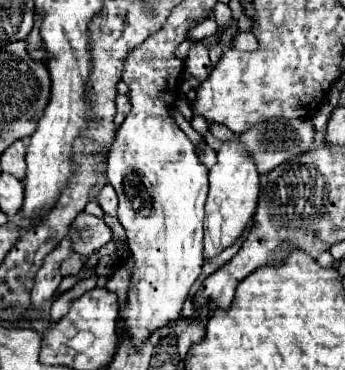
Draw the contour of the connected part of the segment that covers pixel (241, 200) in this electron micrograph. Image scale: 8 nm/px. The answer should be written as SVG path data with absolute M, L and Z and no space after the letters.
M239 139L223 143L217 155L217 165L209 171L209 197L205 203L205 237L203 237L203 259L209 261L217 257L223 249L231 247L255 213L259 197L259 173L249 153L241 147Z

